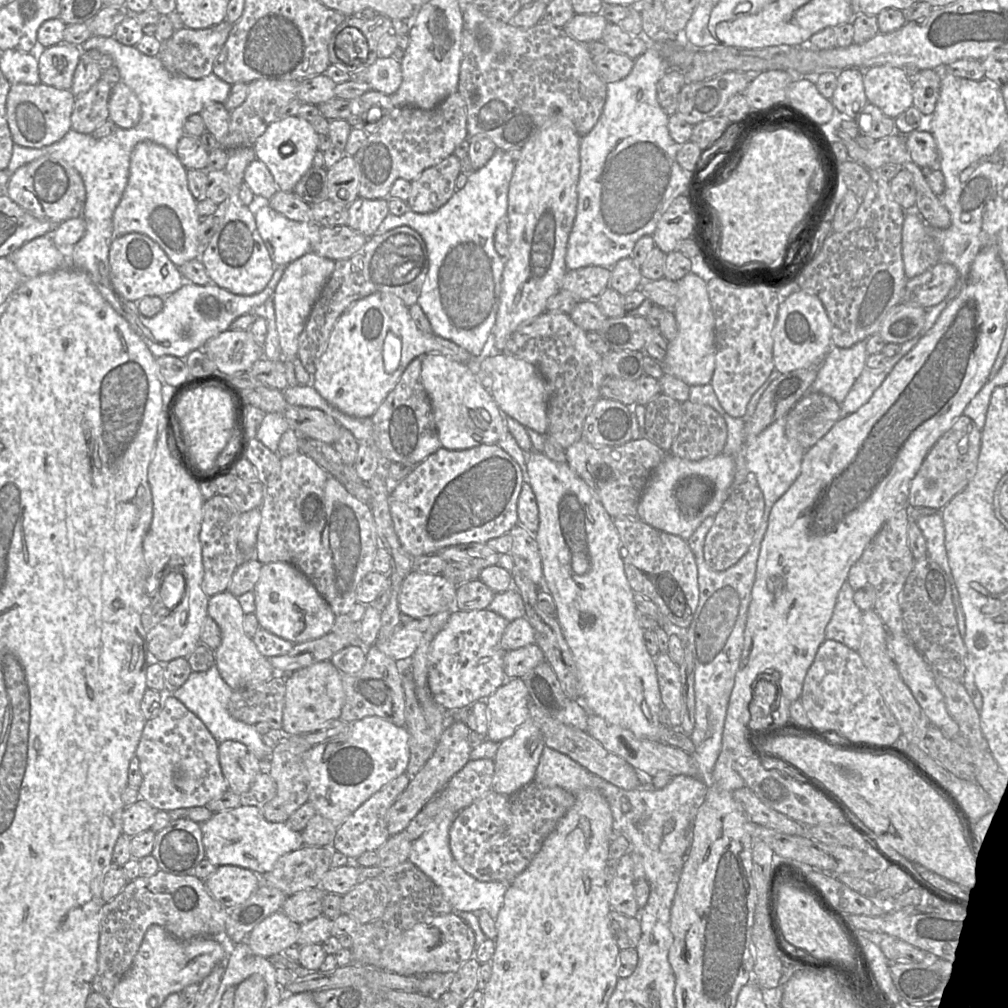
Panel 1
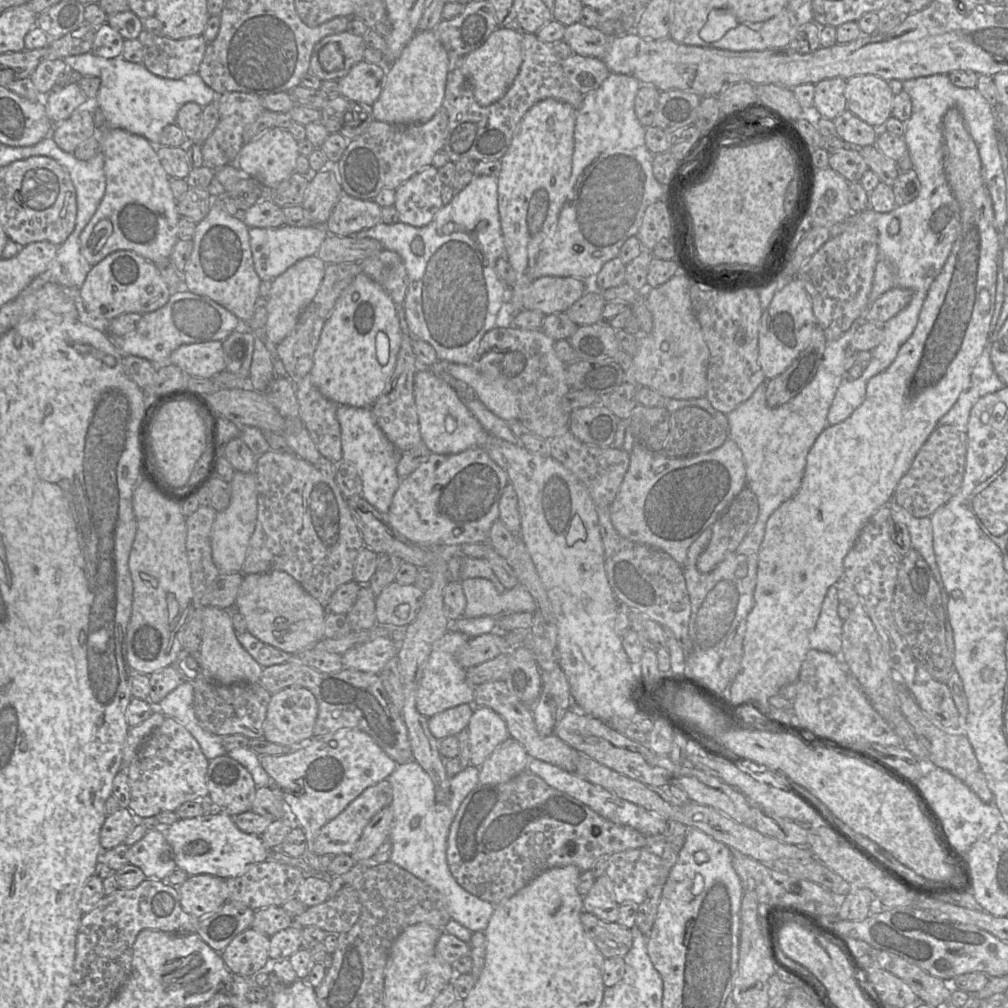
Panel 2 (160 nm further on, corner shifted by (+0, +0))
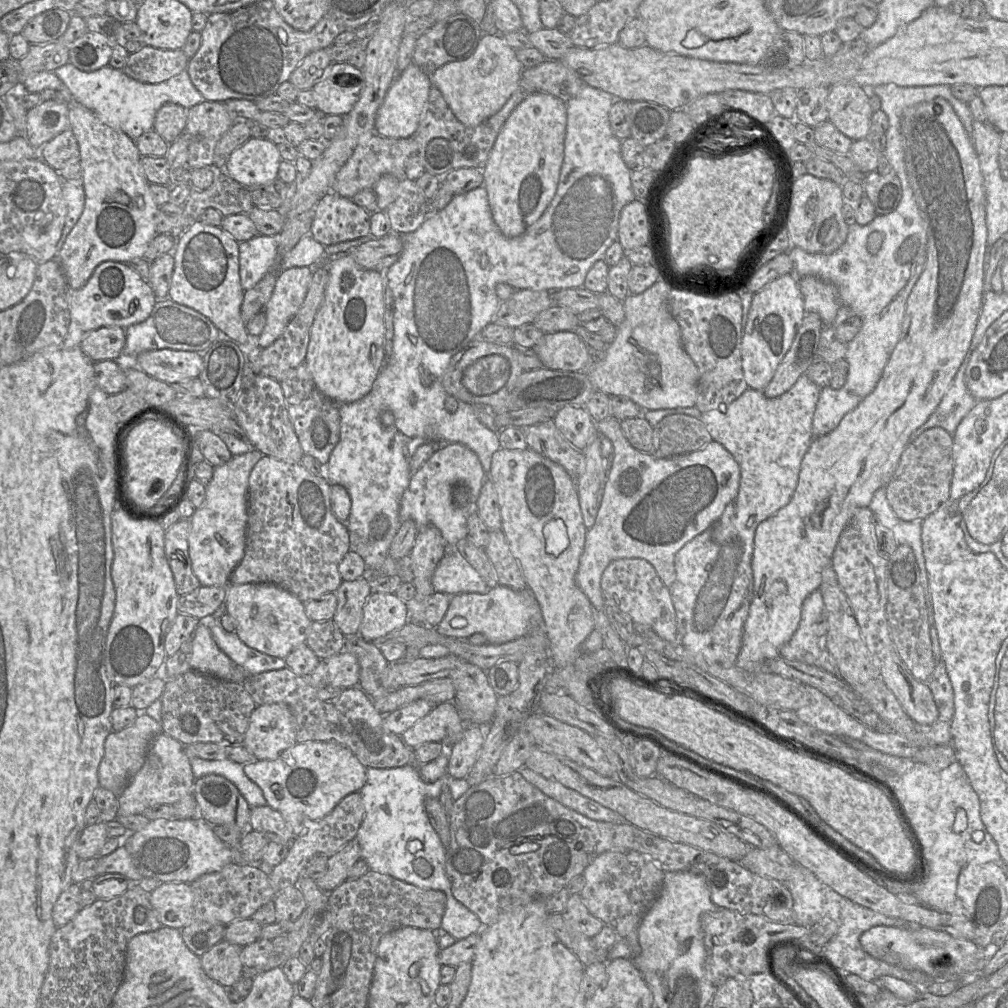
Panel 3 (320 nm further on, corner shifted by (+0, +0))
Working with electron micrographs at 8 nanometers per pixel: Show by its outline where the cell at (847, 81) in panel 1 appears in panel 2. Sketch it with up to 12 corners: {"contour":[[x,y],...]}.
{"contour":[[847,79],[815,84],[813,106],[826,119],[846,111]]}

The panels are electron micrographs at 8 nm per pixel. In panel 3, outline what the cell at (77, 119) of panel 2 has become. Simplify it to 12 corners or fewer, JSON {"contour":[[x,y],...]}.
{"contour":[[70,128],[38,151],[55,170],[79,160],[78,142]]}

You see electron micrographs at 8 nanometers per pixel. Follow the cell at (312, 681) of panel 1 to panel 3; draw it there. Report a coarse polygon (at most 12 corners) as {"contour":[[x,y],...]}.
{"contour":[[290,708],[253,710],[241,744],[273,760],[296,743]]}

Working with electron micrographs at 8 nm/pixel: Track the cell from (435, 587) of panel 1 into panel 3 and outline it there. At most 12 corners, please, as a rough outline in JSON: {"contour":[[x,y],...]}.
{"contour":[[371,593],[358,635],[374,640],[409,621],[408,604]]}

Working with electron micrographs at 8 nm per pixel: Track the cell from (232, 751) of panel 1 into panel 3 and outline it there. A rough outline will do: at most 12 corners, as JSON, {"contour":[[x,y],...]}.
{"contour":[[224,776],[196,779],[198,814],[251,831],[251,807]]}

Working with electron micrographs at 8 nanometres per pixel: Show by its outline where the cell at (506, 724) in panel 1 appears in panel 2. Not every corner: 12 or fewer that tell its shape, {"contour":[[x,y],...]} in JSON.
{"contour":[[472,705],[470,765],[479,767],[510,738],[500,715]]}

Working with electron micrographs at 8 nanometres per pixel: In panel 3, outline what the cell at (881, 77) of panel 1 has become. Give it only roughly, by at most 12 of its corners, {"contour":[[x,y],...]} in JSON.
{"contour":[[830,87],[828,121],[853,141],[873,115],[865,87]]}

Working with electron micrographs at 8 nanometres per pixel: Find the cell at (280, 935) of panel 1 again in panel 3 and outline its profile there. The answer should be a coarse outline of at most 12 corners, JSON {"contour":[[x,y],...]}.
{"contour":[[222,940],[200,956],[224,987],[242,978],[242,946]]}

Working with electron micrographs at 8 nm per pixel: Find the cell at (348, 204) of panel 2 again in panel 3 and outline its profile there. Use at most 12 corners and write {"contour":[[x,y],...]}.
{"contour":[[338,193],[315,207],[309,233],[324,246],[370,234],[370,212]]}

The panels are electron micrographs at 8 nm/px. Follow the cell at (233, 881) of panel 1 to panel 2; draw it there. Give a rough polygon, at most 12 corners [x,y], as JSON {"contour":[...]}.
{"contour":[[192,875],[178,886],[182,909],[203,918],[227,902],[226,880]]}

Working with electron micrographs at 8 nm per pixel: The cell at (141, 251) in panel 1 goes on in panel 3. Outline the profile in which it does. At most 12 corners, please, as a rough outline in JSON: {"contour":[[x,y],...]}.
{"contour":[[103,262],[70,292],[61,347],[101,327],[149,317],[149,283],[126,263]]}

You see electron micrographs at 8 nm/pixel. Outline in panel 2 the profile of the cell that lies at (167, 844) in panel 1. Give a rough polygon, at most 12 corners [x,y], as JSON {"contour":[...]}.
{"contour":[[159,829],[129,847],[128,864],[162,880],[178,867]]}

